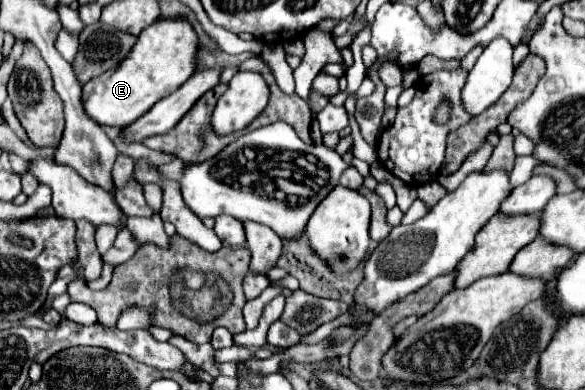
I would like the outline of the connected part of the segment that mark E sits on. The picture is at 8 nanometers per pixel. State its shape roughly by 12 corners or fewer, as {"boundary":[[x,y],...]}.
{"boundary":[[185,18],[157,20],[83,86],[97,124],[133,124],[199,66]]}

